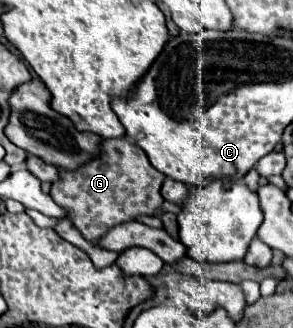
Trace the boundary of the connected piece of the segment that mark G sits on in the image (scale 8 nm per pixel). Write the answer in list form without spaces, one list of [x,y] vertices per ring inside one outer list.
[[[105,140],[101,144],[101,156],[75,172],[61,170],[61,180],[51,184],[51,198],[67,210],[67,220],[75,224],[85,240],[99,242],[111,230],[123,222],[133,222],[137,216],[157,216],[163,204],[161,184],[165,176],[155,170],[147,154],[129,140]]]

